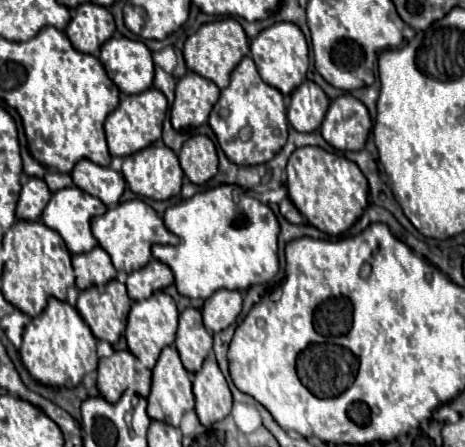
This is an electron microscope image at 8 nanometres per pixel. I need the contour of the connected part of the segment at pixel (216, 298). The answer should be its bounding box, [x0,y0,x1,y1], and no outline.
[202,290,242,332]

